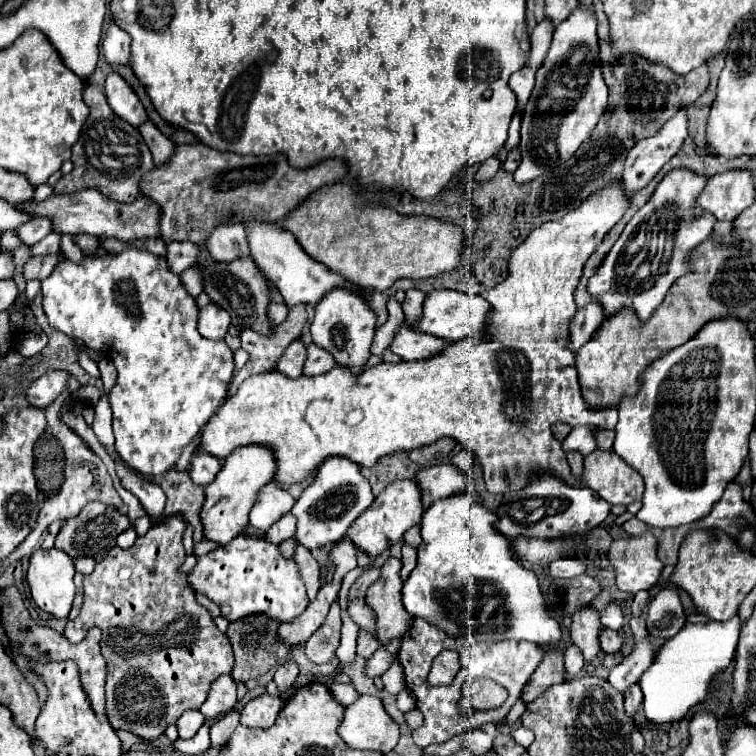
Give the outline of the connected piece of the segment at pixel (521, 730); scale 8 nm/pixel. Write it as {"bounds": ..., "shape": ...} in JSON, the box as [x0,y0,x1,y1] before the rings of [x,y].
{"bounds":[512,725,534,747],"shape":[[[520,725],[516,731],[512,731],[512,737],[522,745],[522,747],[530,747],[530,743],[534,741],[534,733],[530,729],[526,729],[524,725]]]}

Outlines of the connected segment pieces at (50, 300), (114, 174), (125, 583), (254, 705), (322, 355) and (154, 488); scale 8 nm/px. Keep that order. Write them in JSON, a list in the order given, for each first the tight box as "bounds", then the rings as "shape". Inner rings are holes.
[{"bounds":[42,251,234,477],"shape":[[[122,251],[122,255],[102,255],[102,257],[84,257],[82,263],[72,263],[72,261],[60,261],[58,267],[50,273],[48,279],[42,281],[42,305],[44,305],[44,311],[48,315],[48,321],[54,329],[74,337],[74,339],[80,339],[86,343],[86,347],[90,349],[96,349],[96,351],[102,351],[106,353],[108,359],[114,361],[116,365],[116,371],[118,371],[118,379],[114,383],[114,387],[110,389],[108,393],[108,401],[110,401],[110,409],[112,409],[112,427],[114,427],[114,437],[116,437],[116,451],[118,455],[132,467],[136,469],[138,473],[142,475],[148,475],[148,477],[156,477],[156,475],[164,475],[166,471],[170,471],[180,453],[184,451],[186,445],[192,443],[192,439],[202,431],[202,427],[208,423],[208,419],[218,411],[218,407],[226,401],[228,397],[228,387],[232,383],[232,377],[234,377],[234,353],[230,351],[230,347],[224,343],[224,341],[210,341],[206,337],[202,337],[198,333],[198,305],[196,305],[196,299],[186,291],[180,275],[172,273],[168,261],[162,257],[154,257],[146,251]]]},{"bounds":[54,85,156,203],"shape":[[[88,85],[84,91],[84,101],[90,107],[90,117],[80,131],[80,139],[72,147],[70,161],[74,163],[74,169],[54,185],[54,191],[60,195],[72,195],[82,189],[98,189],[102,195],[114,201],[132,203],[140,195],[142,177],[156,167],[150,149],[136,127],[114,115],[102,89]]]},{"bounds":[66,515,234,739],"shape":[[[170,515],[156,521],[150,531],[136,539],[128,549],[112,547],[94,571],[84,577],[84,603],[80,615],[66,623],[66,639],[78,643],[92,625],[102,629],[102,655],[106,659],[106,715],[116,731],[130,731],[142,739],[158,739],[170,723],[188,709],[200,709],[206,701],[210,685],[224,673],[232,671],[234,655],[230,639],[220,633],[210,611],[196,601],[196,593],[188,583],[188,575],[180,571],[186,559],[182,537],[186,521],[182,515]]]},{"bounds":[240,695,284,729],"shape":[[[260,695],[256,699],[252,699],[244,709],[242,709],[242,717],[240,723],[246,727],[260,727],[260,729],[268,729],[274,725],[278,711],[284,707],[284,701],[278,697],[270,697],[270,695]]]},{"bounds":[304,345,338,375],"shape":[[[310,345],[308,347],[308,361],[306,361],[306,367],[304,367],[304,373],[306,375],[322,375],[322,373],[328,373],[330,369],[334,369],[338,363],[334,361],[334,357],[318,347],[318,345]]]},{"bounds":[116,461,166,521],"shape":[[[116,461],[116,467],[118,467],[118,475],[120,475],[122,485],[126,489],[130,489],[140,499],[146,515],[152,521],[160,519],[162,513],[164,513],[164,507],[166,507],[166,493],[158,485],[154,485],[150,481],[142,481],[136,473],[126,471],[118,461]]]}]

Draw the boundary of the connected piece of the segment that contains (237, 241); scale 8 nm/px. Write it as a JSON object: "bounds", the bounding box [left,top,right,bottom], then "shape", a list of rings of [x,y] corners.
{"bounds":[206,223,250,263],"shape":[[[240,223],[218,225],[210,235],[206,247],[210,255],[222,263],[232,263],[236,259],[246,259],[250,255],[244,227]]]}

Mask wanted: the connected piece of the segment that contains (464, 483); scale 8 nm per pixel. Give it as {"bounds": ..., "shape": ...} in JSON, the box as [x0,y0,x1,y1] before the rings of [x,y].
{"bounds":[416,465,470,509],"shape":[[[432,465],[418,471],[416,481],[422,489],[424,509],[428,509],[438,499],[448,499],[452,495],[470,491],[468,475],[456,465]]]}

